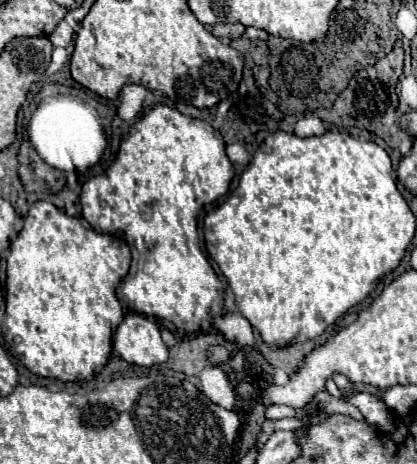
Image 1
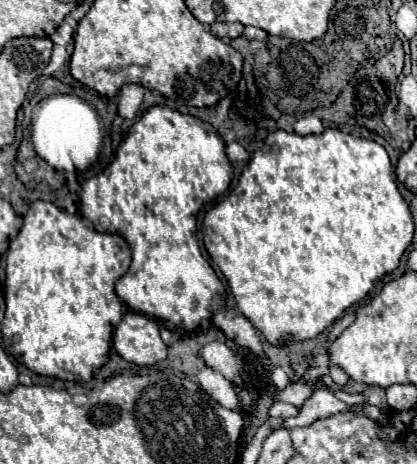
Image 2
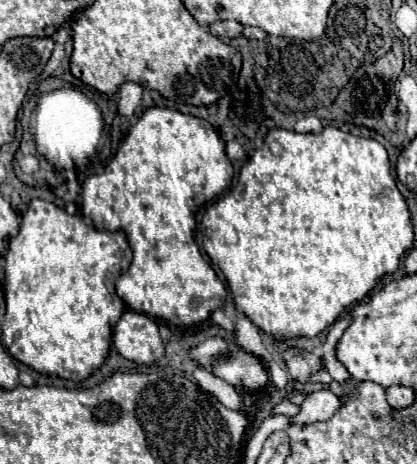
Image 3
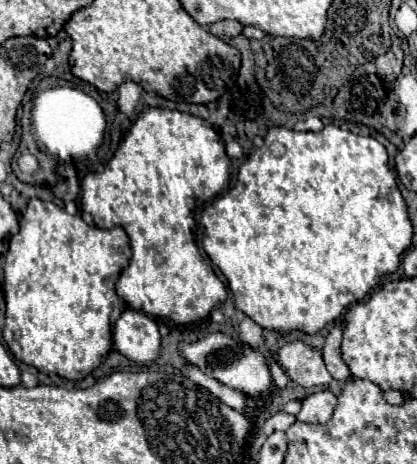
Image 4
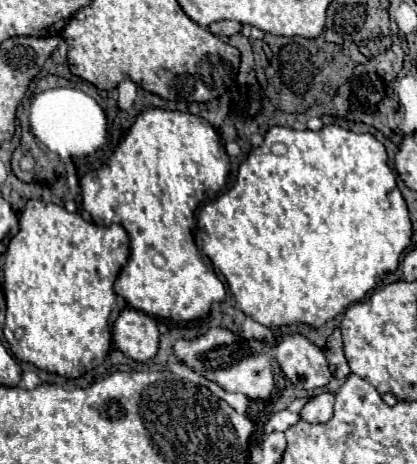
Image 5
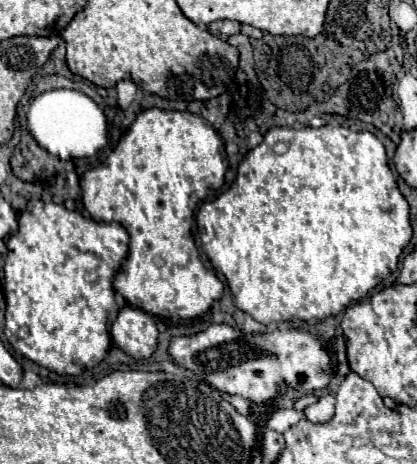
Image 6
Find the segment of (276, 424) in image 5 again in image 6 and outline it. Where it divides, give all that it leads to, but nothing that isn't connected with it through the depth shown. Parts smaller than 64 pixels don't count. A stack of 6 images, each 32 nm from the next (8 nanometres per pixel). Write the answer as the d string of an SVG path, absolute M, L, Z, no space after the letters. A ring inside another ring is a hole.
M278 408L272 412L270 420L268 420L268 428L276 430L276 432L286 432L290 426L298 424L300 420L304 418L304 412L298 412L298 410L286 410L286 408Z

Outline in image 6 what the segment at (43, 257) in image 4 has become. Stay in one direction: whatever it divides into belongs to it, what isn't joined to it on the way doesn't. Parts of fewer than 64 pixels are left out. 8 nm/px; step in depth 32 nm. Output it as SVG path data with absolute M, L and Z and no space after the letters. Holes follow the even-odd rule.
M32 198L18 216L18 232L8 240L8 256L4 264L4 296L6 326L4 334L14 352L58 374L78 376L104 360L110 350L110 324L118 316L112 280L124 258L128 256L128 232L112 222L96 222L72 212L56 202Z

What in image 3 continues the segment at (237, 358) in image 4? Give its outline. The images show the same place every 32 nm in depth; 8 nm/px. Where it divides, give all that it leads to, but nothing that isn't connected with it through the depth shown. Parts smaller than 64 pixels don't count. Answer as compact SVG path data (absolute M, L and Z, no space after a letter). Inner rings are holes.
M212 336L212 338L204 340L202 344L190 348L190 350L188 350L188 356L190 356L200 368L212 372L214 376L222 378L224 382L228 382L228 384L234 386L234 388L242 388L244 392L258 392L258 390L262 390L262 388L268 384L268 380L270 380L268 370L264 368L262 360L260 360L256 354L244 350L244 348L238 346L236 342L232 344L230 340L226 340L226 338L222 338L222 336Z

